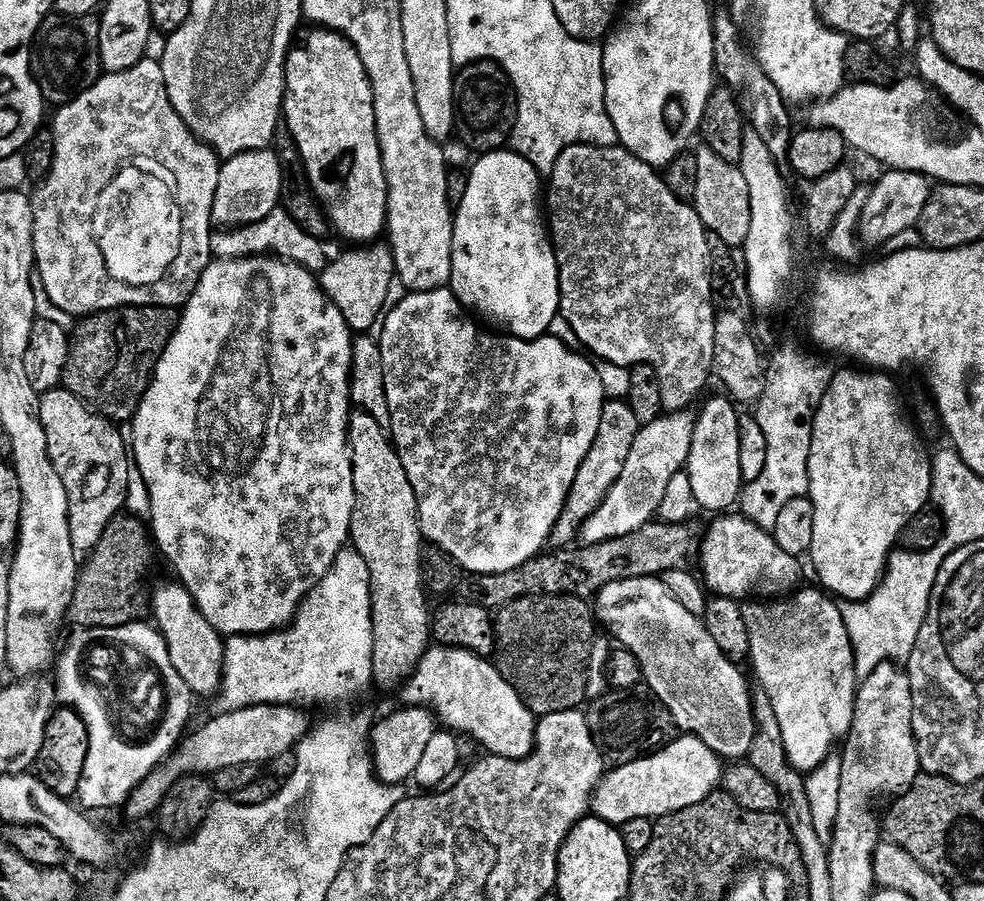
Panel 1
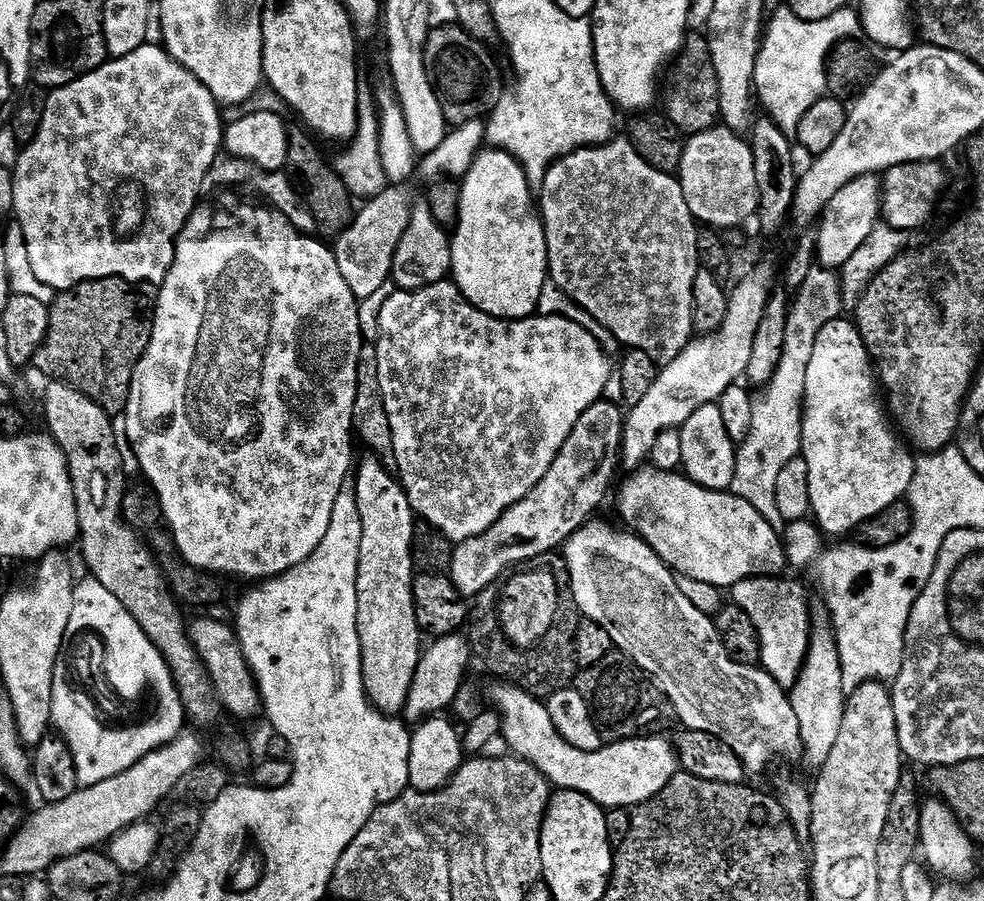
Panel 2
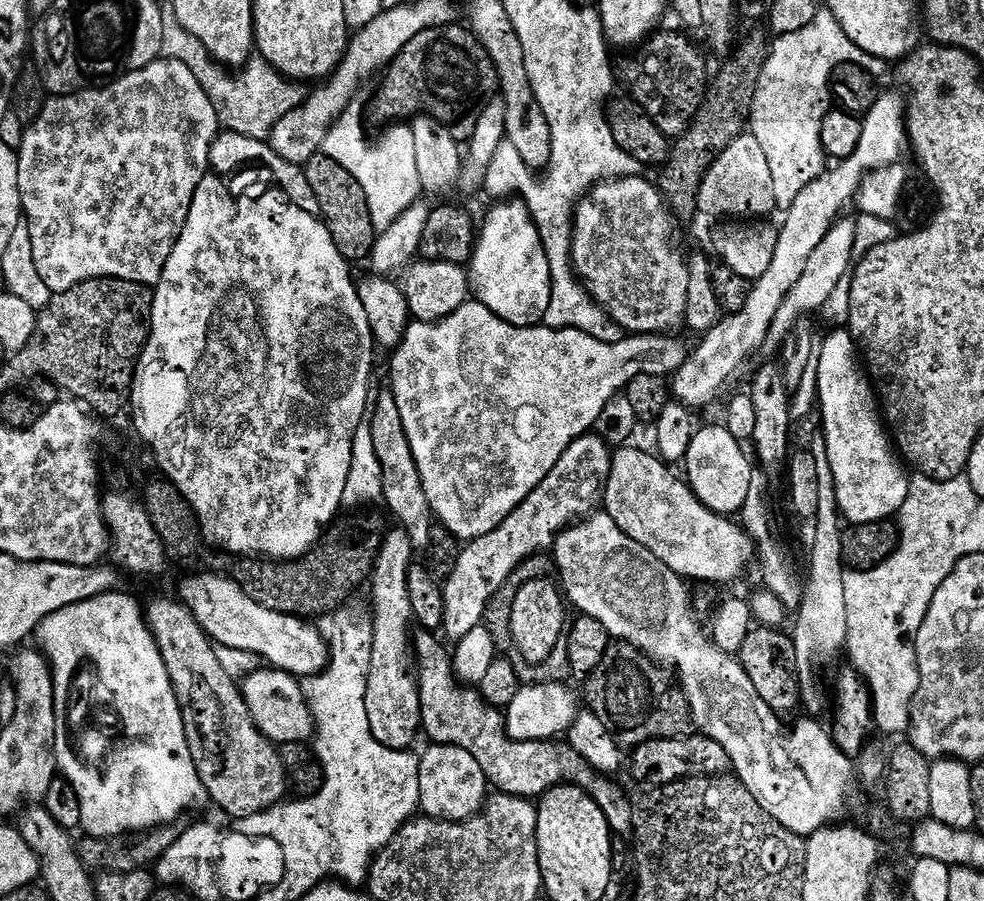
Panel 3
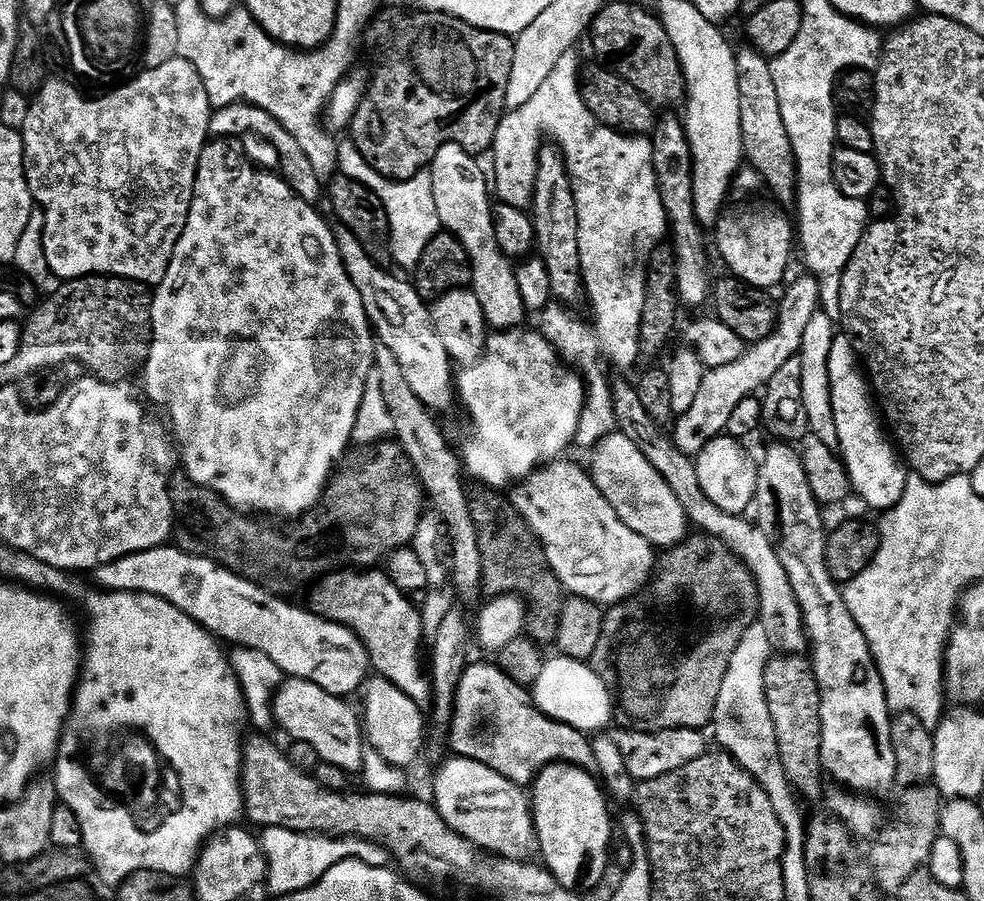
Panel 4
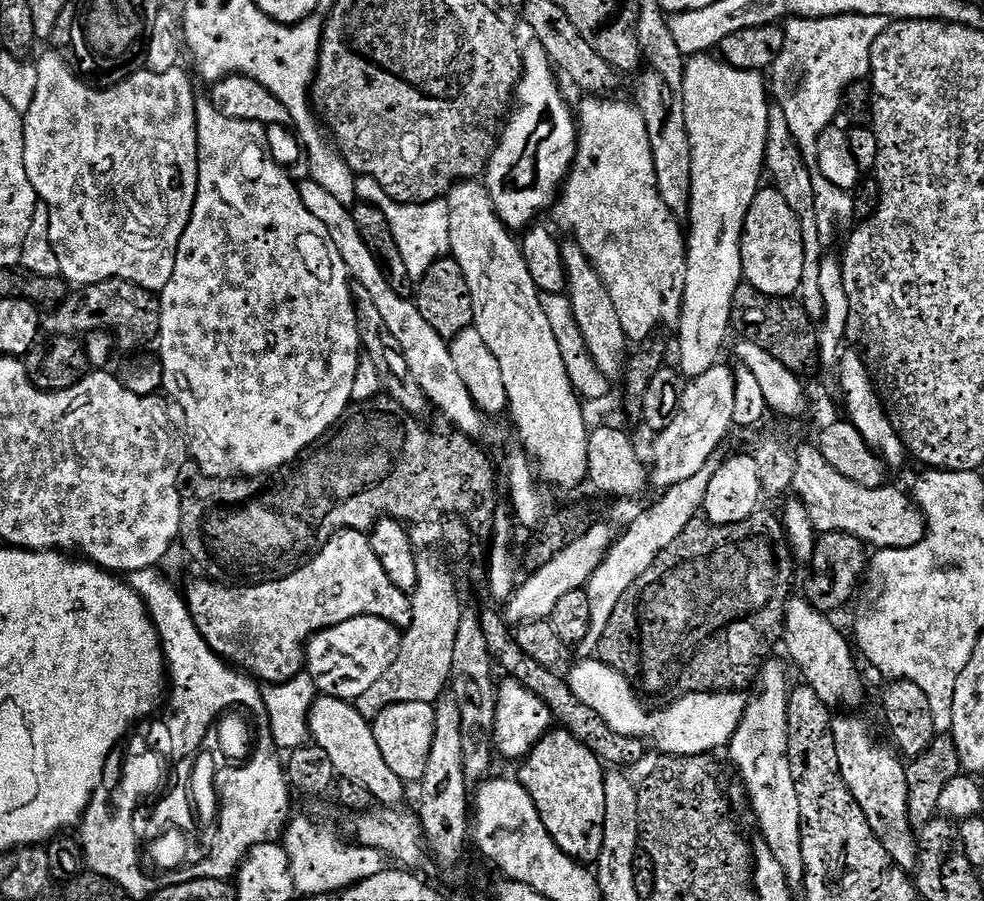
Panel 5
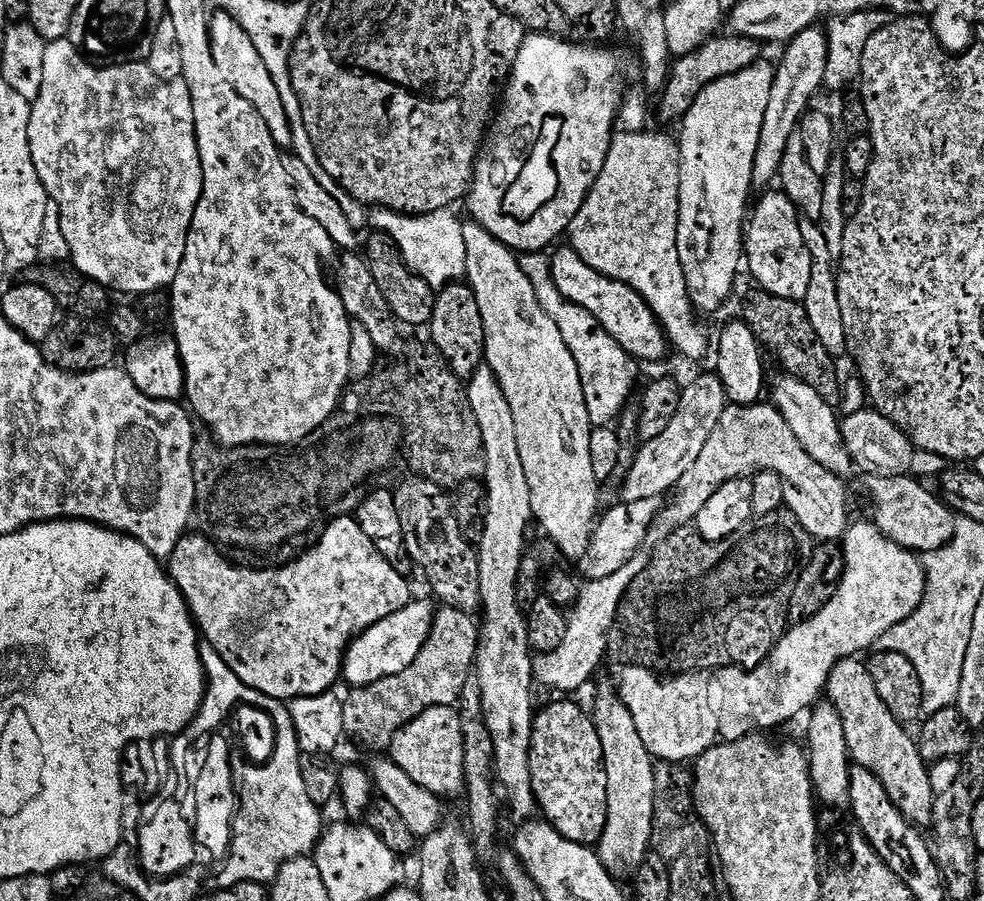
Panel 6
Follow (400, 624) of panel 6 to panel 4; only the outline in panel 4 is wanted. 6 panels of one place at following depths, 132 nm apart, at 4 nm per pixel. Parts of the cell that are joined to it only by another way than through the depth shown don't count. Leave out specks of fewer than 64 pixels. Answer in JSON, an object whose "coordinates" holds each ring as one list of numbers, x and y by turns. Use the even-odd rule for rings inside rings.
{"coordinates":[[173,546,154,547,104,564,93,571,92,578,105,591,150,593,170,601,217,639,264,652,291,679,314,682,341,698,365,685,372,668,368,648,350,629,288,604,287,599,234,574,207,555,194,556]]}

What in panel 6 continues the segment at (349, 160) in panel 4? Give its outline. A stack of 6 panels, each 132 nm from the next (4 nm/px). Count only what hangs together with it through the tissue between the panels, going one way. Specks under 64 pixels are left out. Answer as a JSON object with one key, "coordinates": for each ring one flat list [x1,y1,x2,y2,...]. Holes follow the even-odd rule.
{"coordinates":[[377,207,371,213,370,224,375,231,390,234,409,270,417,272,431,288,439,290,448,284,463,281,467,273,466,246,462,236,464,224,454,213,443,208,425,216,406,216,402,212]]}

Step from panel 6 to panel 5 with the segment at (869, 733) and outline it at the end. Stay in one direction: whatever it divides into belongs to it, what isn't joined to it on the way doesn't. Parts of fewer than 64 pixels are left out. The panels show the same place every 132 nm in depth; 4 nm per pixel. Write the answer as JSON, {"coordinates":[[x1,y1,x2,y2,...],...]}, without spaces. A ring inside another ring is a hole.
{"coordinates":[[789,599,784,606,782,644,788,647,789,658,800,667,801,674,814,690,814,694,818,694,818,698,822,698,822,702,826,702,829,708,836,710,839,709,839,704,852,704,859,698,864,680,856,669,858,656,849,637,847,640,828,620,831,619,818,611,809,600]]}

